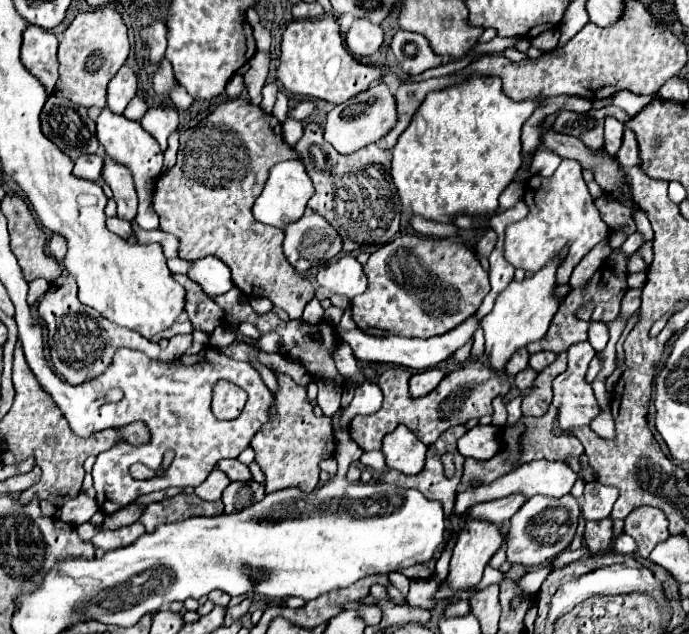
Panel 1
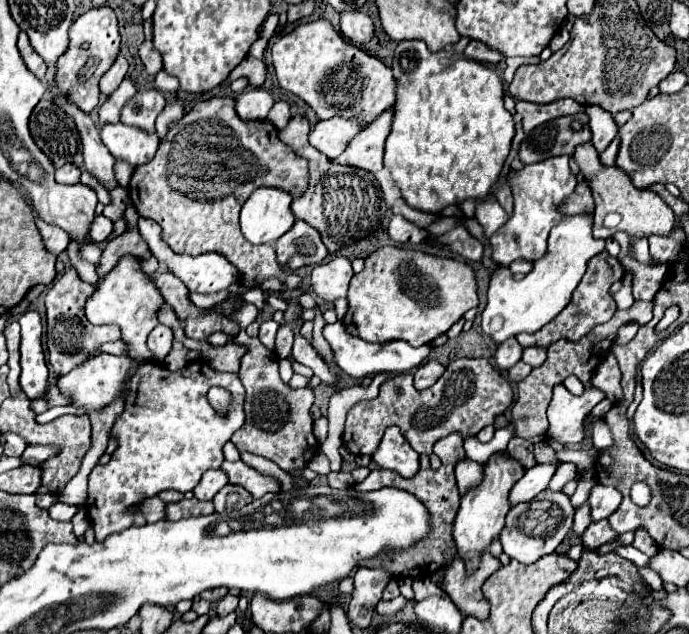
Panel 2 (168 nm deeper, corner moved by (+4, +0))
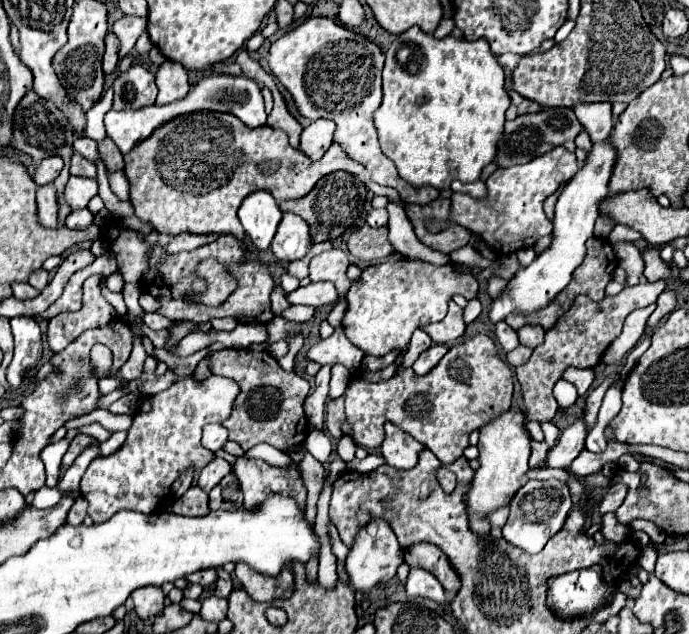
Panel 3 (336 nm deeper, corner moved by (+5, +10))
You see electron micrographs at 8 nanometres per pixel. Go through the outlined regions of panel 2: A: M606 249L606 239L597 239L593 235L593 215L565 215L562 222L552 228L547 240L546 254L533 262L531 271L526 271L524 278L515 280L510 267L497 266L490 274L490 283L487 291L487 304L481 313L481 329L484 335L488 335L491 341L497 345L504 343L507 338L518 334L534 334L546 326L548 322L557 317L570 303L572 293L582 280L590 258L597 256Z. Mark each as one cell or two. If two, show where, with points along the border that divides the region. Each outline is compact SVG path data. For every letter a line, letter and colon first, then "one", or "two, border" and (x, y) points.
A: one

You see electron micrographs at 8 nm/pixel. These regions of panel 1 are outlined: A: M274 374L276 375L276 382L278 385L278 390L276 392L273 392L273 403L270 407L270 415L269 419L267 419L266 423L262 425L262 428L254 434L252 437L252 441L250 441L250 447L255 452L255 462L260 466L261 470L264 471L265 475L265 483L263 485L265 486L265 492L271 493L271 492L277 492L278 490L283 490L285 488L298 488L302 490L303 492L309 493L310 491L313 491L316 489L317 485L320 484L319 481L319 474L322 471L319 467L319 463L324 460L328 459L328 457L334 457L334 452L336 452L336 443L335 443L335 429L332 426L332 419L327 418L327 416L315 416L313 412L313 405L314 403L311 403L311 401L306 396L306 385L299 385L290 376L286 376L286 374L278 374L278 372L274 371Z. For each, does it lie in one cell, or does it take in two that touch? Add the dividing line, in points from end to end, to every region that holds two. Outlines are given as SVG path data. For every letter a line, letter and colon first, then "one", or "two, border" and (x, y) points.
A: one

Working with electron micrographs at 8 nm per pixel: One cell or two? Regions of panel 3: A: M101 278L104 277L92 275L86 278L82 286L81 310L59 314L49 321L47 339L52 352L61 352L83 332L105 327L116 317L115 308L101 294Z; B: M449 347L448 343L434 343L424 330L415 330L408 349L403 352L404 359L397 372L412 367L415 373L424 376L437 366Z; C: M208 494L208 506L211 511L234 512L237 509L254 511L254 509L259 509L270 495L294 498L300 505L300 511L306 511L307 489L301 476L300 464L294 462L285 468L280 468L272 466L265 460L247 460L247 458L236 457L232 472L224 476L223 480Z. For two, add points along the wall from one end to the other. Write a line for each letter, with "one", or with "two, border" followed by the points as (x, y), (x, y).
A: one
B: two, border (434, 343), (414, 360), (411, 364), (412, 366)
C: two, border (233, 470), (242, 492), (242, 508)

